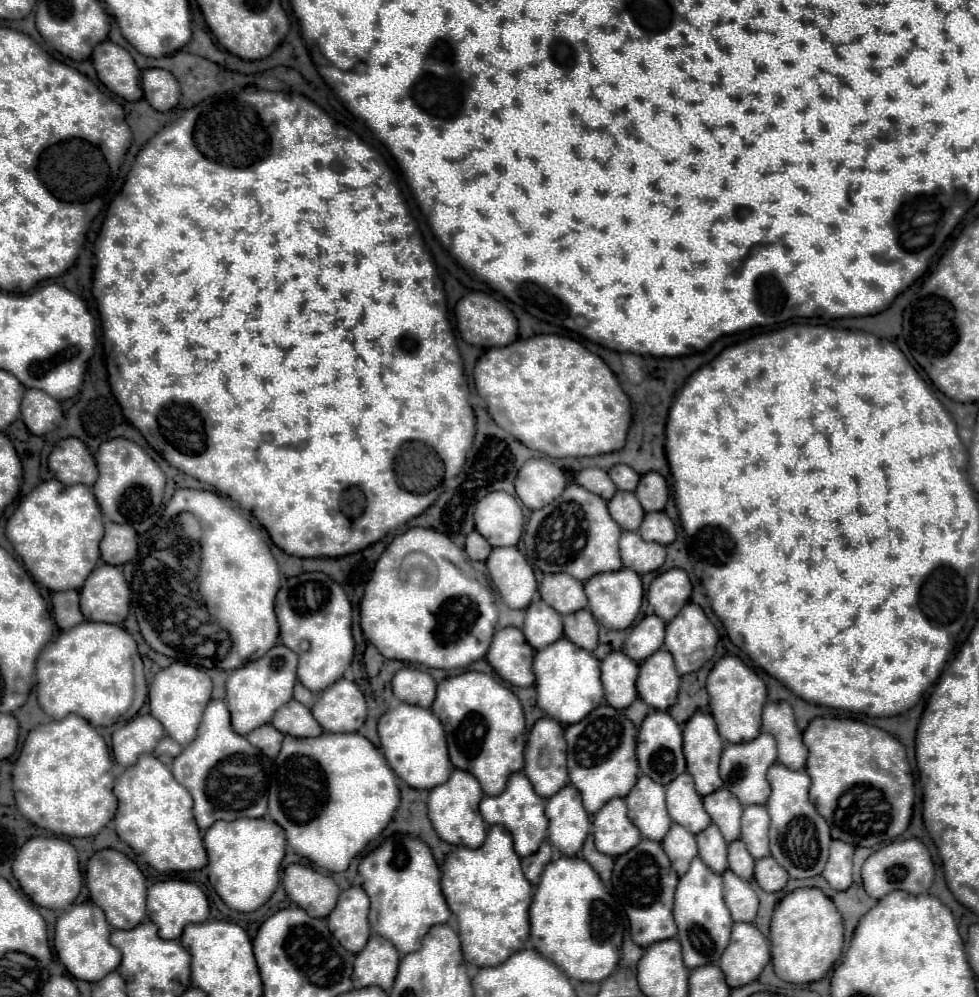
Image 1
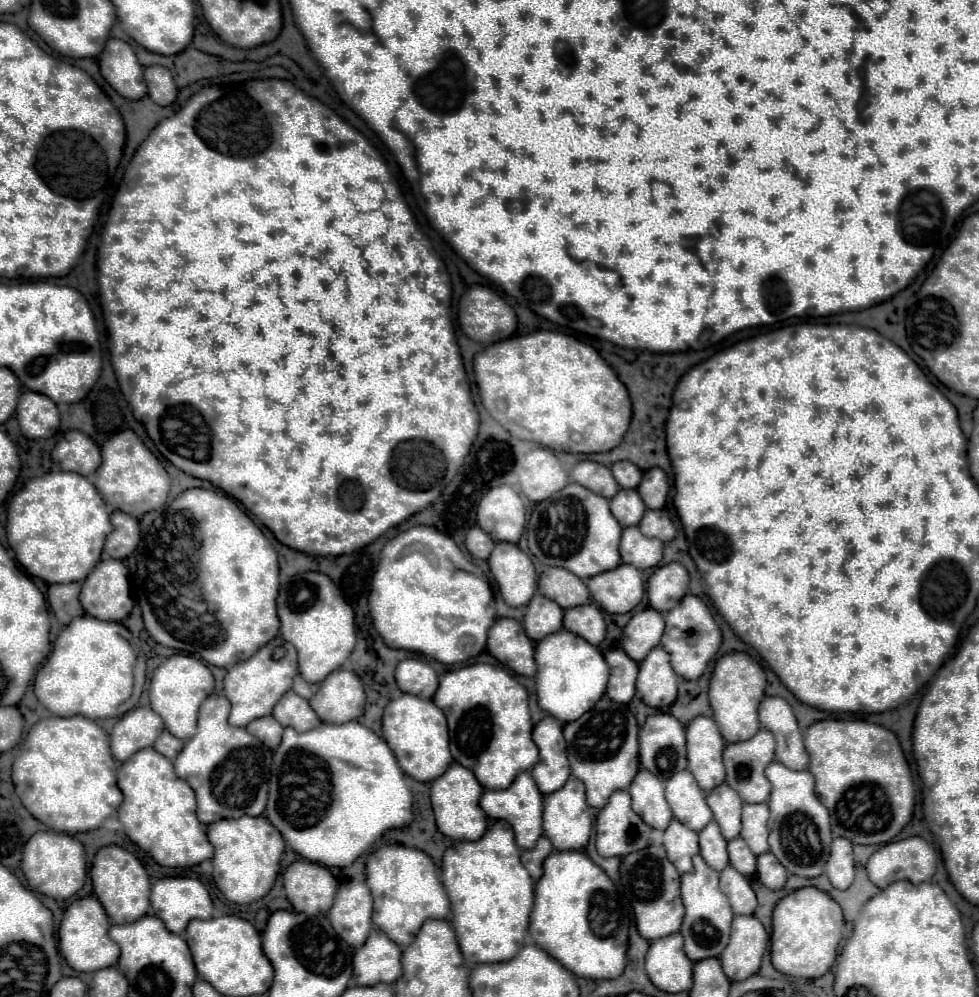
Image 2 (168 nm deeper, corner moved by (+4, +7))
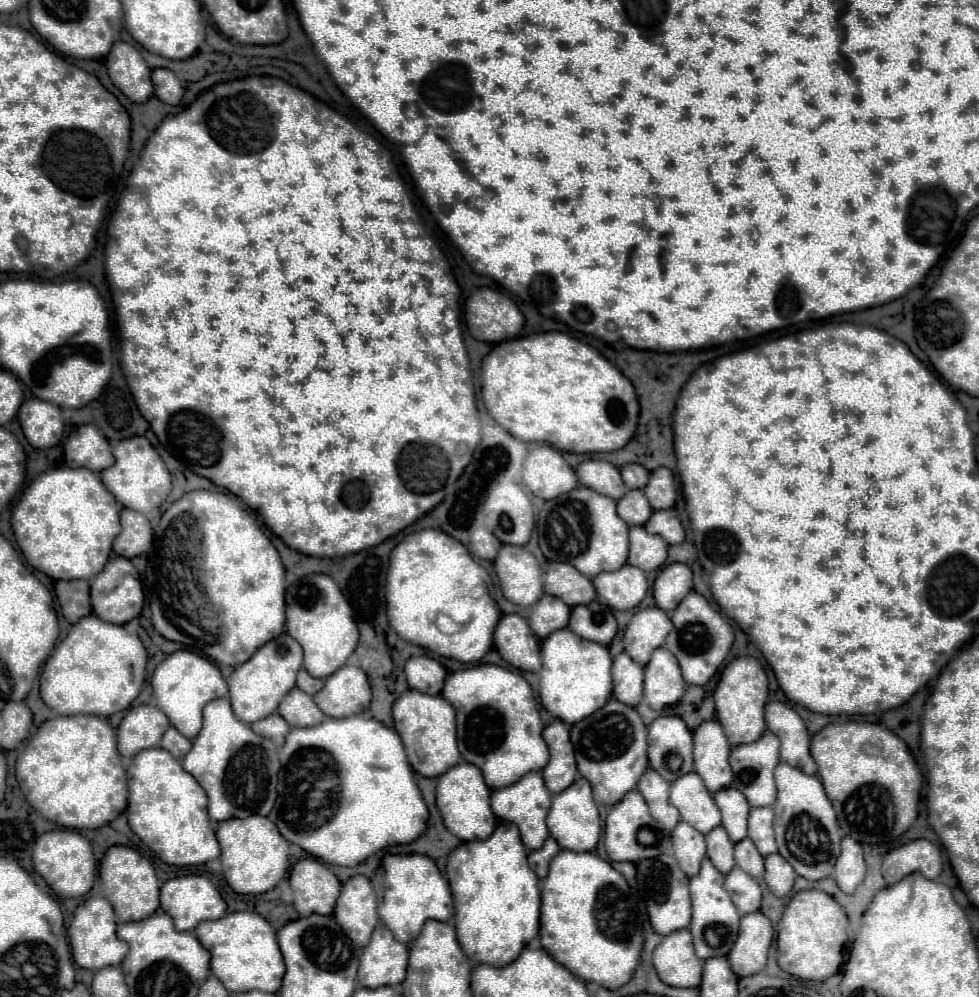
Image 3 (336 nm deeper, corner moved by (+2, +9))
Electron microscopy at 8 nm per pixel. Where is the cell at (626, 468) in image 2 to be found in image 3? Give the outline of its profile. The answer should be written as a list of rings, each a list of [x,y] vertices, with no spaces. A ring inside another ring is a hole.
[[[636,463],[624,465],[620,469],[620,473],[622,473],[622,479],[628,485],[628,489],[642,489],[650,477],[650,471],[646,471],[642,465],[636,465]]]

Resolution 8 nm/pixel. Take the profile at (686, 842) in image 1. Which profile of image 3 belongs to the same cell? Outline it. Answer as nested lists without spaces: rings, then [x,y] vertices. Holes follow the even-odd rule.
[[[680,821],[676,825],[676,829],[672,831],[672,851],[674,851],[674,857],[680,865],[680,869],[688,877],[694,877],[700,869],[702,859],[706,857],[704,835],[698,833],[686,821]]]

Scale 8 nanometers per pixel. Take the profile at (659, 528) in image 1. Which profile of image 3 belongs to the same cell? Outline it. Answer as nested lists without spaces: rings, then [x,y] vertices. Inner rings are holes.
[[[668,509],[668,511],[654,511],[650,521],[644,525],[644,529],[648,533],[660,535],[668,545],[682,543],[684,537],[686,537],[682,523],[678,521],[678,517],[676,517],[676,513],[672,509]]]

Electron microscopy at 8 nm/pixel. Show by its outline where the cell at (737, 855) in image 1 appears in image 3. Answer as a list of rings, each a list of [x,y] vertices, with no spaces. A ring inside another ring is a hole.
[[[742,839],[734,845],[734,857],[742,871],[750,873],[752,877],[764,875],[764,857],[758,853],[756,845],[750,839]]]

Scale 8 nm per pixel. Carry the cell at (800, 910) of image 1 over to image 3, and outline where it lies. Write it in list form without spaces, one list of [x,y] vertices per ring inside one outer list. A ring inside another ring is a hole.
[[[816,889],[796,893],[782,913],[780,931],[776,939],[778,965],[786,973],[800,979],[824,981],[832,977],[844,961],[842,953],[848,939],[846,929],[848,929],[846,913],[828,893]]]

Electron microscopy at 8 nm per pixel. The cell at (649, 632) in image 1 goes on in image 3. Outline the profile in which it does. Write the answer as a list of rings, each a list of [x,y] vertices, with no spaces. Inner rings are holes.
[[[658,607],[636,611],[624,629],[624,651],[640,665],[646,665],[646,661],[650,661],[650,653],[664,645],[670,629],[672,621],[666,611]]]

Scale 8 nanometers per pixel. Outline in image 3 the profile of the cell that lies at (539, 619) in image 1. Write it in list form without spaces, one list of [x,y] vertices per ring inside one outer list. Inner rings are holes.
[[[544,595],[530,613],[530,627],[536,633],[536,637],[544,639],[552,631],[564,629],[570,619],[570,607],[552,595]]]

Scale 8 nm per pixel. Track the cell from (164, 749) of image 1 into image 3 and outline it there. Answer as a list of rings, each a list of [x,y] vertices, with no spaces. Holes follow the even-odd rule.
[[[170,727],[170,729],[164,733],[160,745],[162,745],[162,749],[170,751],[176,759],[182,759],[182,757],[190,751],[192,741],[190,741],[188,737],[184,737],[182,733],[178,733],[174,727]]]

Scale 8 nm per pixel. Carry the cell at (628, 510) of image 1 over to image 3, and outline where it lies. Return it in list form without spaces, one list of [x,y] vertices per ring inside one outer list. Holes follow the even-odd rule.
[[[630,489],[620,501],[618,501],[618,515],[630,525],[644,525],[650,519],[652,507],[646,501],[644,491],[640,489]]]

